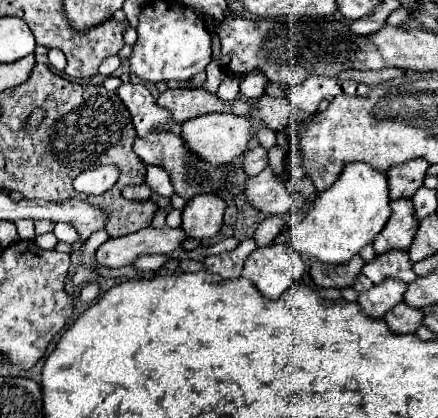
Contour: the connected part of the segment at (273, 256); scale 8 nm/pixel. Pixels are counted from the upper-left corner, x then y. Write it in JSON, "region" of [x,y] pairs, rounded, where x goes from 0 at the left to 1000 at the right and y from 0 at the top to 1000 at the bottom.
{"region":[[[621,584],[612,593],[584,593],[557,627],[553,660],[566,665],[598,708],[630,718],[653,689],[689,665],[699,632],[689,612],[662,593],[662,584]]]}

